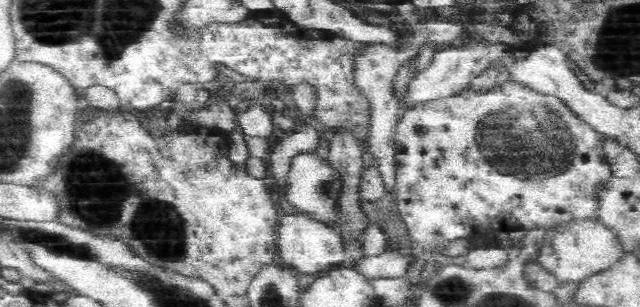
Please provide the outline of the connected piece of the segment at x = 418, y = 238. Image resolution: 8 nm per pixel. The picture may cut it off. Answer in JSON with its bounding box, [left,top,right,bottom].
[393,80,615,253]

